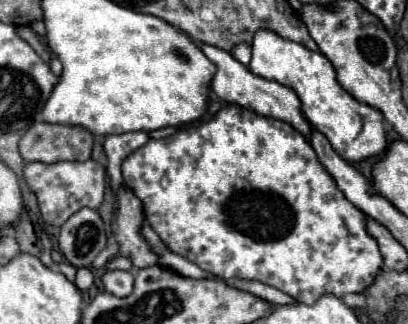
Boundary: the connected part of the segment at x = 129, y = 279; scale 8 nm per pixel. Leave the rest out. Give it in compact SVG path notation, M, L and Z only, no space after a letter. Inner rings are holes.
M106 270L102 274L102 284L106 292L114 296L128 296L132 292L134 276L132 272L126 272L126 270Z

